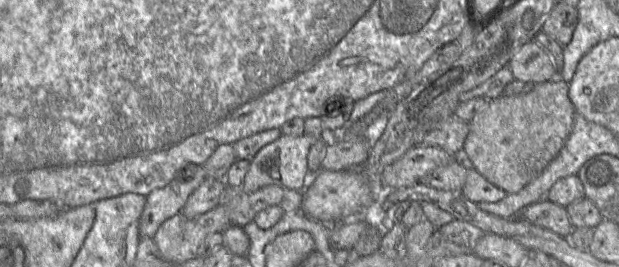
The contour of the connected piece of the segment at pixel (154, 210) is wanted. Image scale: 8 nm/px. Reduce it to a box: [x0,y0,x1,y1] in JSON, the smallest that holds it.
[139,164,208,238]

